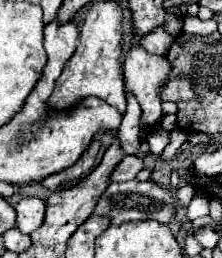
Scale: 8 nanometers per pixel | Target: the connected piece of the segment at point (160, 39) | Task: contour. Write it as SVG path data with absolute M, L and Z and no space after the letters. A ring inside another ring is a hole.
M158 26L140 40L140 46L144 46L152 54L166 54L172 42L174 42L174 36L170 32L164 32L164 28Z

